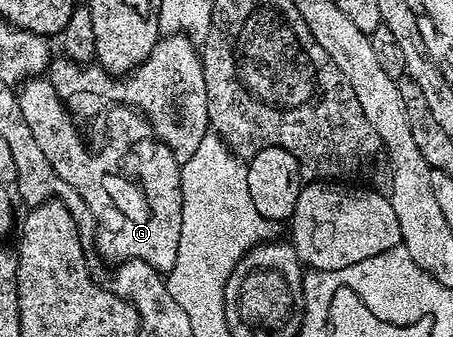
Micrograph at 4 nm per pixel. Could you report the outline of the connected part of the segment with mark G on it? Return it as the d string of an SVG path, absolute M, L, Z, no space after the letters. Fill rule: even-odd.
M33 79L23 82L18 96L22 117L29 124L30 131L34 131L38 147L46 159L50 159L54 171L58 171L58 175L62 175L62 179L66 179L66 183L70 183L70 187L74 187L74 191L86 199L86 207L90 207L90 215L94 215L96 220L94 236L101 255L112 261L140 261L136 263L143 263L160 275L171 273L178 259L178 239L182 235L181 162L176 161L170 147L166 147L166 143L156 137L152 124L131 107L113 108L116 110L108 117L108 142L97 153L88 153L76 130L77 122L62 98L56 94L51 81Z

